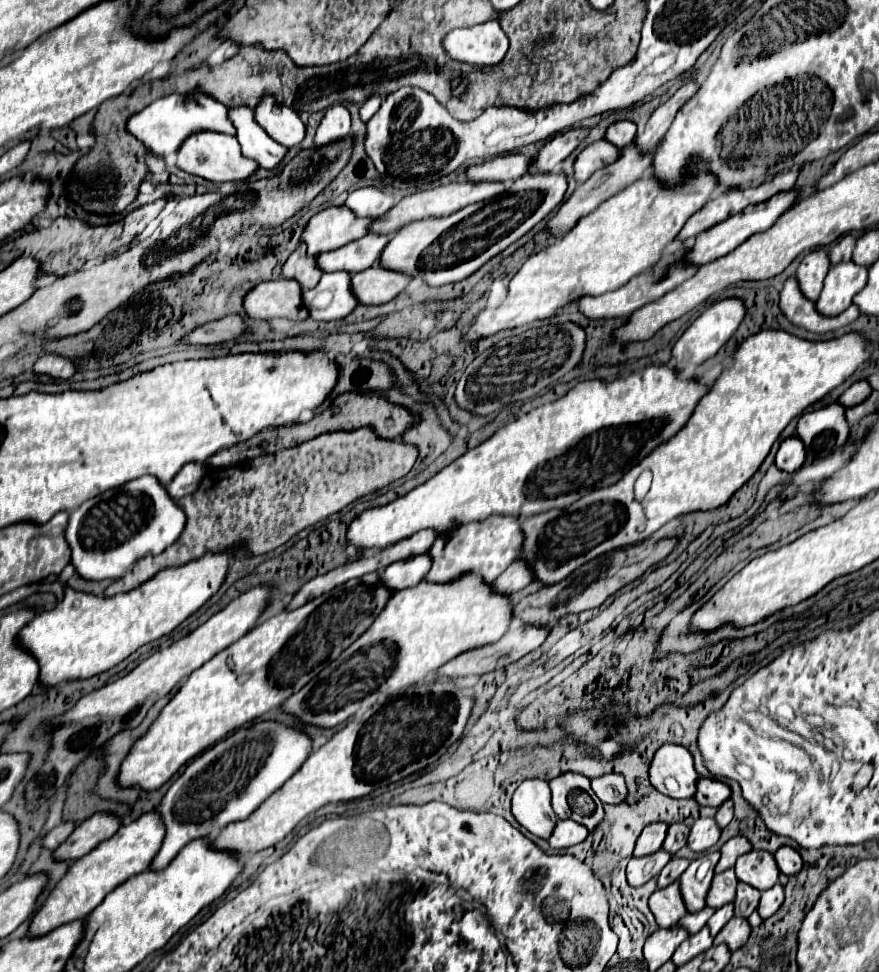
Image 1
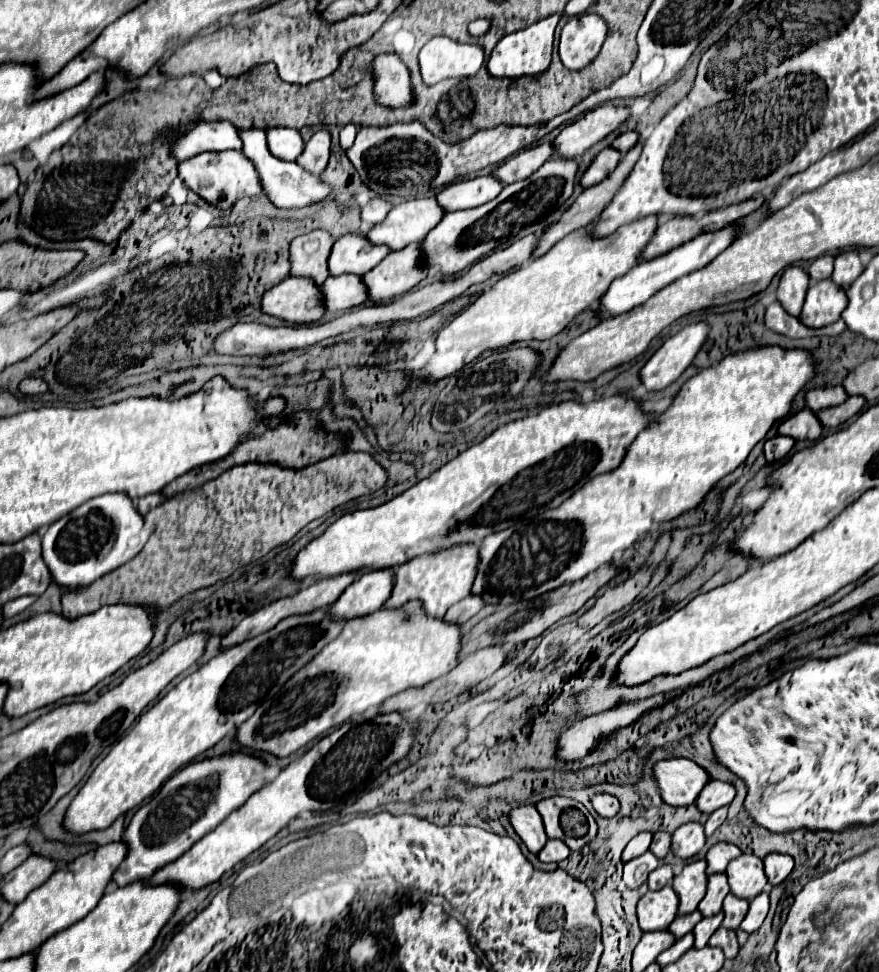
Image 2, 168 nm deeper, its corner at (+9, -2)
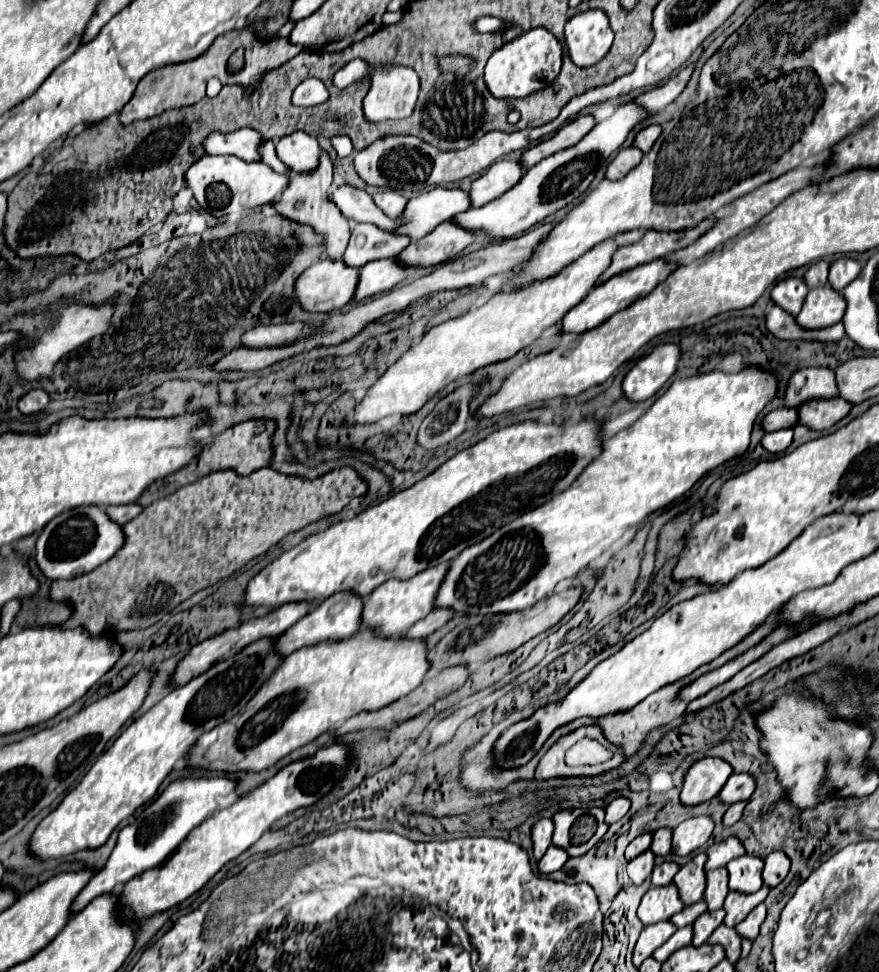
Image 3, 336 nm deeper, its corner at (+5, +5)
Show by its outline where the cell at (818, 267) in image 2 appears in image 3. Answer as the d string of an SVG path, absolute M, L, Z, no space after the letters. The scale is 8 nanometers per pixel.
M826 261L814 263L814 265L806 271L804 281L806 281L806 285L808 285L810 289L820 287L820 285L826 285L826 283L828 283L828 263L826 263Z

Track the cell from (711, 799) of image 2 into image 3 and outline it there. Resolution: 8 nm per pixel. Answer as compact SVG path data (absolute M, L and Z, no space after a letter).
M740 773L740 775L732 775L728 779L728 783L724 785L724 789L720 791L720 799L728 805L736 803L736 801L748 801L748 797L752 797L756 789L756 781L752 775L746 775L746 773Z

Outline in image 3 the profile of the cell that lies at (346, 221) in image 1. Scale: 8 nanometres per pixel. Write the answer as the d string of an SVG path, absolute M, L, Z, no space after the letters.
M434 187L408 201L406 211L402 213L406 225L400 227L398 233L406 233L412 239L420 239L428 235L436 225L452 219L454 215L466 211L468 207L470 207L468 191Z

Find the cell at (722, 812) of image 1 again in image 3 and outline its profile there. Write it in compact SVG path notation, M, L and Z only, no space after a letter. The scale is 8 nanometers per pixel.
M734 803L728 811L726 811L726 815L724 815L724 825L726 827L730 827L730 825L734 825L740 817L742 817L742 811L744 811L744 805L746 803Z

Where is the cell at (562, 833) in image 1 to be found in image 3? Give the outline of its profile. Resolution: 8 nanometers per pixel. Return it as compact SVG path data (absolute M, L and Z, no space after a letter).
M552 845L552 847L544 853L544 857L540 859L540 863L538 863L538 871L544 873L544 875L554 873L554 871L562 869L566 861L568 861L568 853L566 853L564 849L558 849L558 847Z

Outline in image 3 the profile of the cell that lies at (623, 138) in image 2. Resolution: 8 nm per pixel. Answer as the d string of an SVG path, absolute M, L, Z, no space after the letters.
M650 125L650 127L642 129L634 139L634 147L638 147L642 153L648 153L648 149L652 149L652 145L660 137L660 133L662 133L660 125Z

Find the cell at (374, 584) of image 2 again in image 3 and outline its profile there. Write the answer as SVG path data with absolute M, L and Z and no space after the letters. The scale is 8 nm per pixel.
M336 593L322 601L316 609L308 611L296 625L286 629L282 635L276 639L276 653L294 653L296 649L308 647L308 645L318 645L320 641L344 641L352 637L360 625L360 615L362 615L362 599L354 593Z

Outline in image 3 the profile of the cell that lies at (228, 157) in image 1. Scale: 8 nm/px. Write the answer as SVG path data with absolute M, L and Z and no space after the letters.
M204 155L188 169L186 183L194 191L202 209L214 217L224 217L228 213L248 211L274 201L276 195L288 185L288 175L272 171L266 163L244 163L230 155Z

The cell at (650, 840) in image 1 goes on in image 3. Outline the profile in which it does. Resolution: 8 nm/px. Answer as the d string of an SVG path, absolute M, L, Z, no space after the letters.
M642 833L640 837L636 837L636 839L628 845L628 849L626 849L626 859L630 861L630 859L638 857L640 853L648 851L648 849L650 849L650 843L652 843L652 833Z

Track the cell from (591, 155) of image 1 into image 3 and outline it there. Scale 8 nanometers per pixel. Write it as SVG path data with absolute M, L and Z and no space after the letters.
M628 147L628 149L620 149L618 155L614 157L614 161L608 165L606 169L606 177L616 181L622 179L628 171L632 171L640 161L642 161L642 151L636 147Z

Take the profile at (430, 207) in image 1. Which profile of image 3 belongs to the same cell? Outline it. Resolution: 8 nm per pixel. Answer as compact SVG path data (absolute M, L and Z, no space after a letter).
M510 159L496 161L482 177L478 177L470 185L472 207L482 207L492 199L504 195L508 189L512 189L512 185L520 181L520 177L524 177L524 173L526 169L524 165L520 165L520 161L510 161Z

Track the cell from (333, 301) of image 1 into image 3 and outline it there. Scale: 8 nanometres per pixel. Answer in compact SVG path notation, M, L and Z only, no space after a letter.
M378 259L360 267L360 283L356 287L354 299L366 299L380 295L396 287L406 279L406 267L398 259Z

